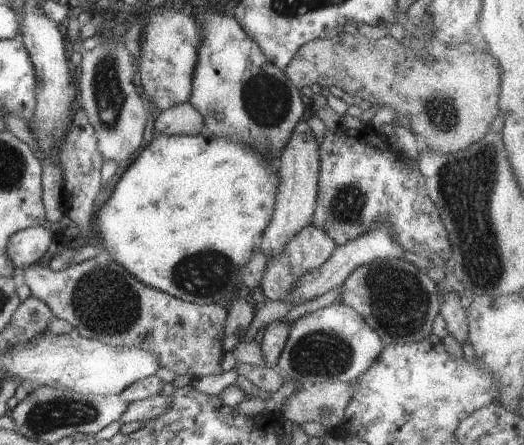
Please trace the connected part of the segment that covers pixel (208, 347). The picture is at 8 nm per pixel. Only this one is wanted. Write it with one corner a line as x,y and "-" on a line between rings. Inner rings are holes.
104,256
89,259
79,264
72,264
62,270
41,267
32,264
23,270
23,283
29,286
31,299
43,301
49,306
54,317
59,317
75,327
81,336
99,340
102,344
139,348
152,353
160,367
173,371
176,375
189,375
192,380
204,375
224,373
221,360
224,353
222,340
228,311
219,304
197,305
180,300
167,292
143,285
122,265
107,261

